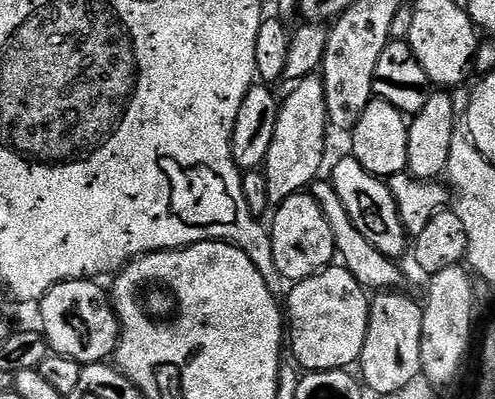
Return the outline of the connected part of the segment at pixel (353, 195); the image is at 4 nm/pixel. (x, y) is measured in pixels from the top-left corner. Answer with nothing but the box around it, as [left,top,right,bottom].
[329,156,409,260]

